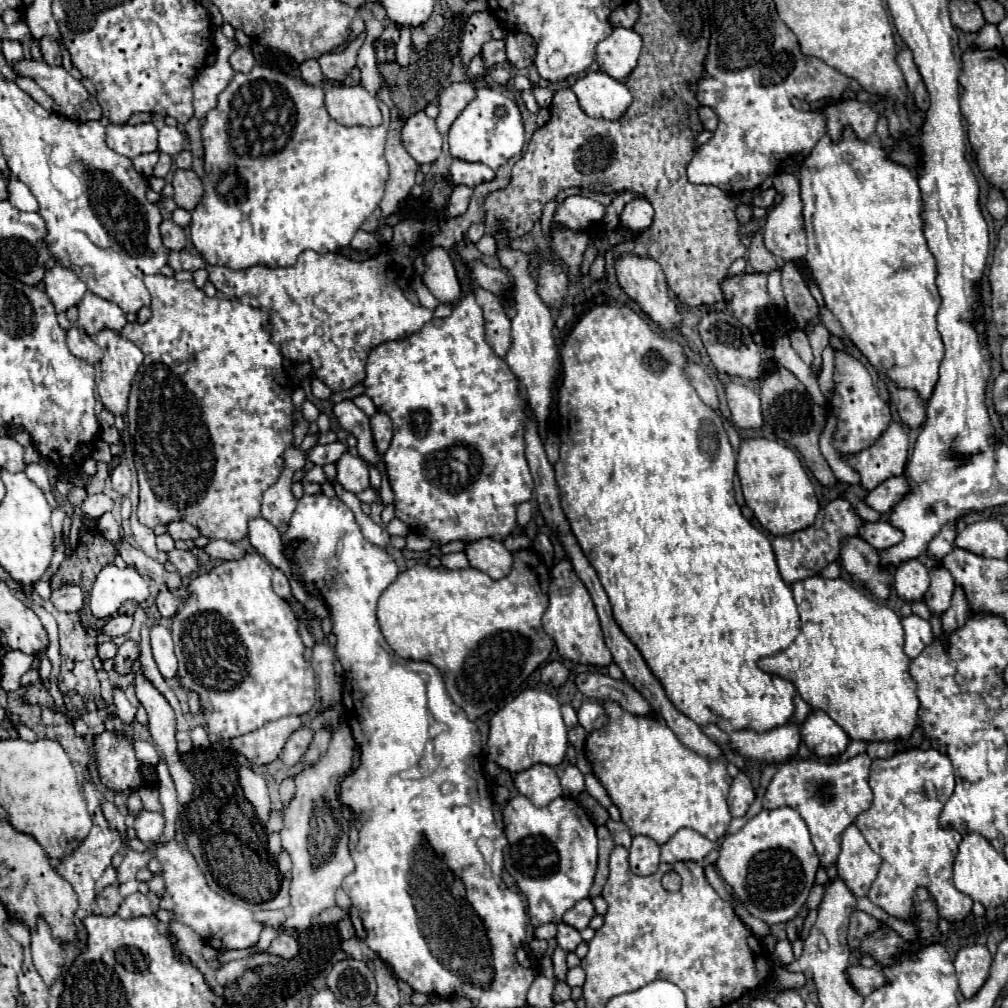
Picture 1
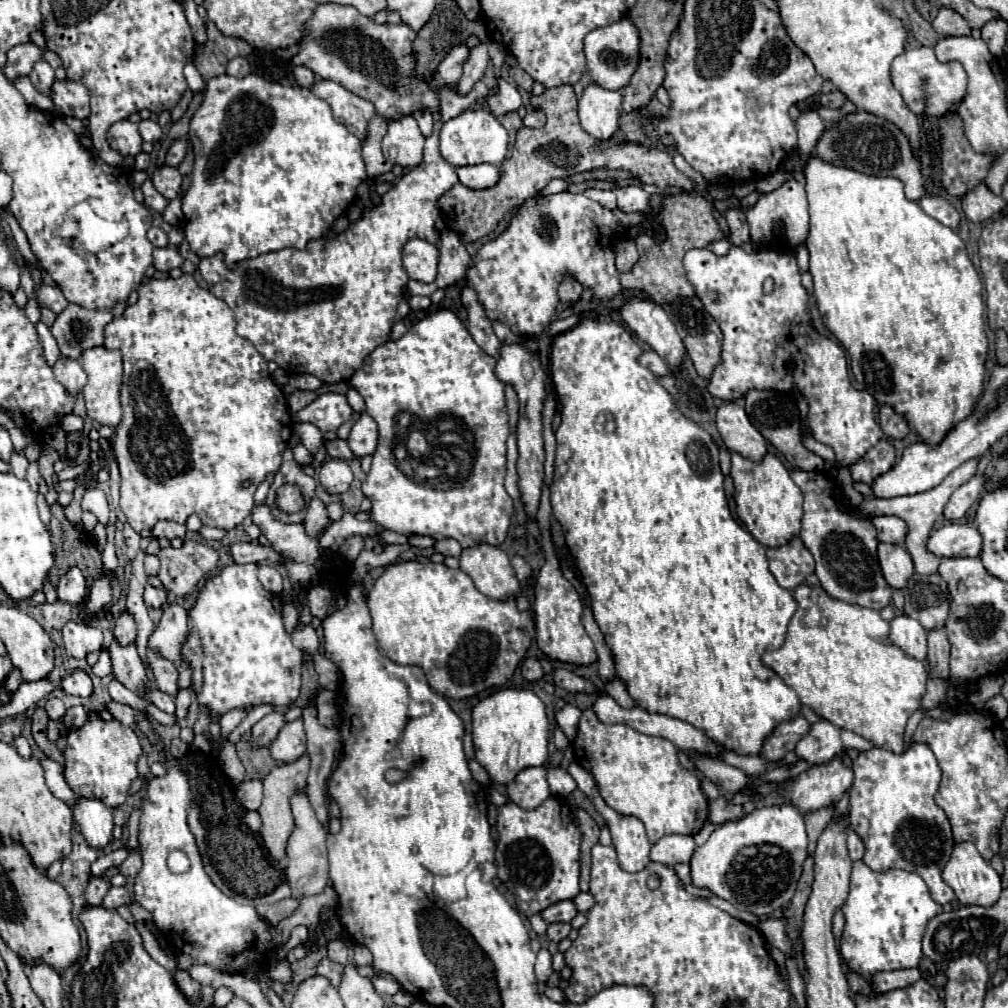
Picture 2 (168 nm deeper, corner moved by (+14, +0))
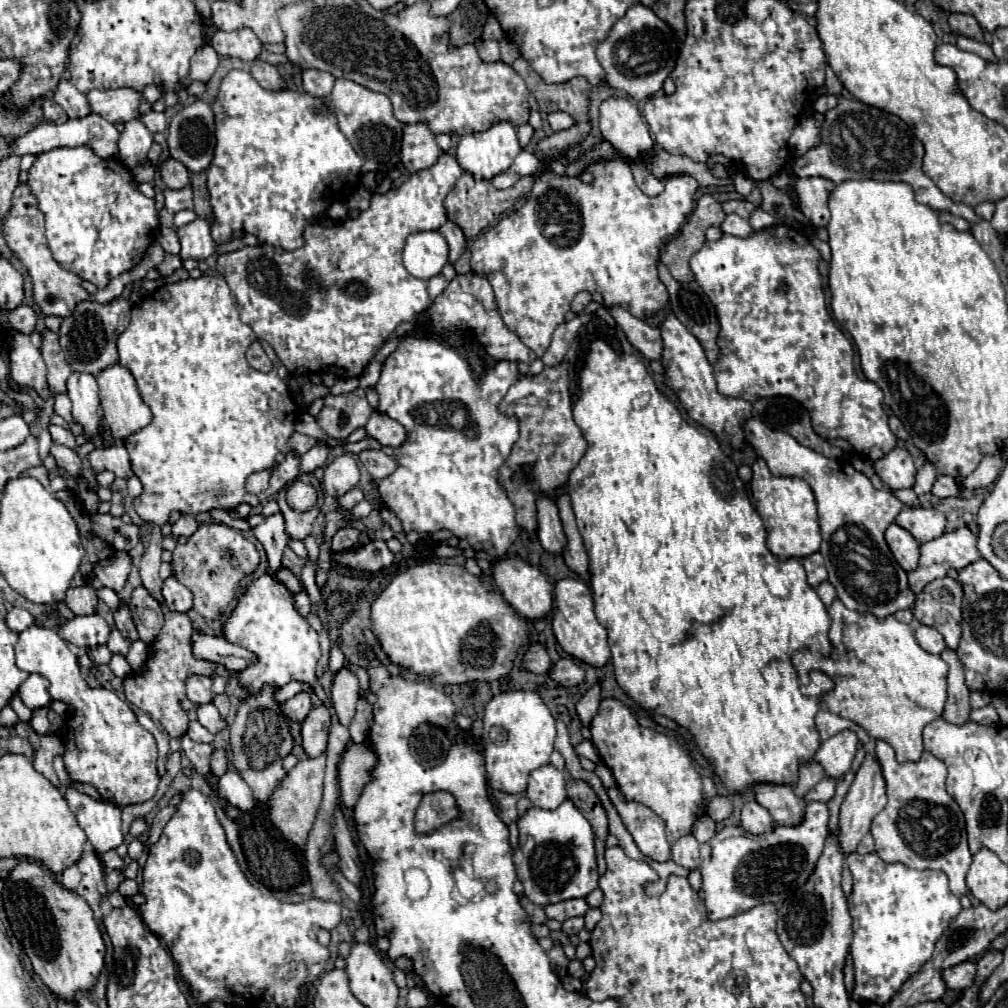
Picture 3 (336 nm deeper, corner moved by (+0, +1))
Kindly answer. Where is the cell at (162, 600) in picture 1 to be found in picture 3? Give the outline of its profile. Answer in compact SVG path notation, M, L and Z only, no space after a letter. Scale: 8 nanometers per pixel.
M174 576L164 580L162 596L164 596L164 604L168 606L168 610L188 612L192 608L192 592L186 586L182 586Z

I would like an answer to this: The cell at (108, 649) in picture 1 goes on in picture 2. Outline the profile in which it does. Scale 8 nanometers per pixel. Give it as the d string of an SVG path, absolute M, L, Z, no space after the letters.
M68 621L62 629L62 639L66 653L74 659L84 659L88 653L98 651L102 647L102 631L86 623Z

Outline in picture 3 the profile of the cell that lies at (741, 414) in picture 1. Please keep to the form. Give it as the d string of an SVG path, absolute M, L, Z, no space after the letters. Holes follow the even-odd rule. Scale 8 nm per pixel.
M760 418L744 422L746 442L766 460L774 476L798 476L806 480L816 496L818 524L822 534L820 554L828 568L828 580L836 588L844 606L858 612L872 612L880 620L896 610L912 608L914 594L908 588L906 572L894 560L884 532L902 510L902 502L892 496L890 488L876 490L870 480L856 472L848 462L824 458L822 454L798 444L788 432L774 432ZM850 526L850 528L848 528Z

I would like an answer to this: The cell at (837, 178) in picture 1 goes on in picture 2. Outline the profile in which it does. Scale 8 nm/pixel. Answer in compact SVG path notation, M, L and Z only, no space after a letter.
M810 159L806 169L806 193L810 203L810 235L806 239L806 247L810 251L810 273L814 277L814 295L818 309L822 313L824 325L830 333L842 343L842 347L850 355L850 369L856 381L880 403L890 405L896 413L904 415L908 425L922 437L924 443L936 447L948 435L956 423L964 421L970 413L984 387L986 373L986 357L988 357L988 335L984 325L984 305L982 305L982 279L974 269L974 263L968 259L966 245L956 231L938 223L930 215L922 211L916 201L908 201L904 197L904 183L894 177L872 177L846 167L834 167L830 163L822 163L820 159Z

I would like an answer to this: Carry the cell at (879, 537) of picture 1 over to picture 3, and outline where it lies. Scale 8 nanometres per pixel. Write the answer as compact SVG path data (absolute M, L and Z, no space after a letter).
M904 508L898 514L896 524L908 530L918 542L928 542L944 534L946 518L934 508Z

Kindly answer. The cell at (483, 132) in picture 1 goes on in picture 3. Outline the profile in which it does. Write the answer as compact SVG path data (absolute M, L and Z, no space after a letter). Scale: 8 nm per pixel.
M496 122L484 132L464 134L464 136L460 136L460 142L456 146L458 164L466 172L470 172L474 178L492 178L492 176L508 170L520 152L522 152L522 146L516 136L516 126L510 122Z

